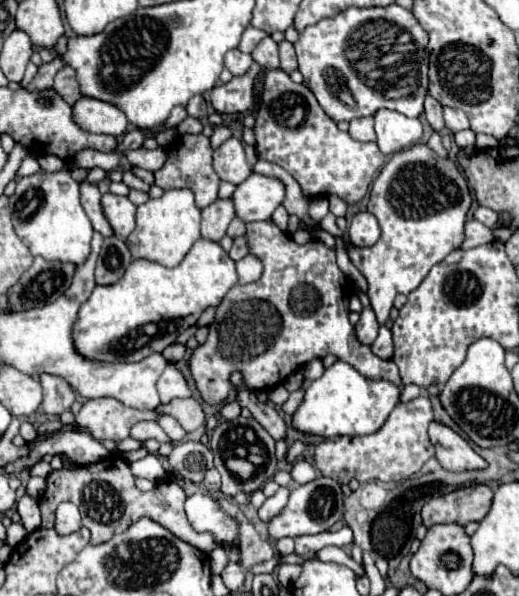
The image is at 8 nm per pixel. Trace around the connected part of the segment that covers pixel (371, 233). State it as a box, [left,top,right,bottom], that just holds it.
[349,212,379,246]

